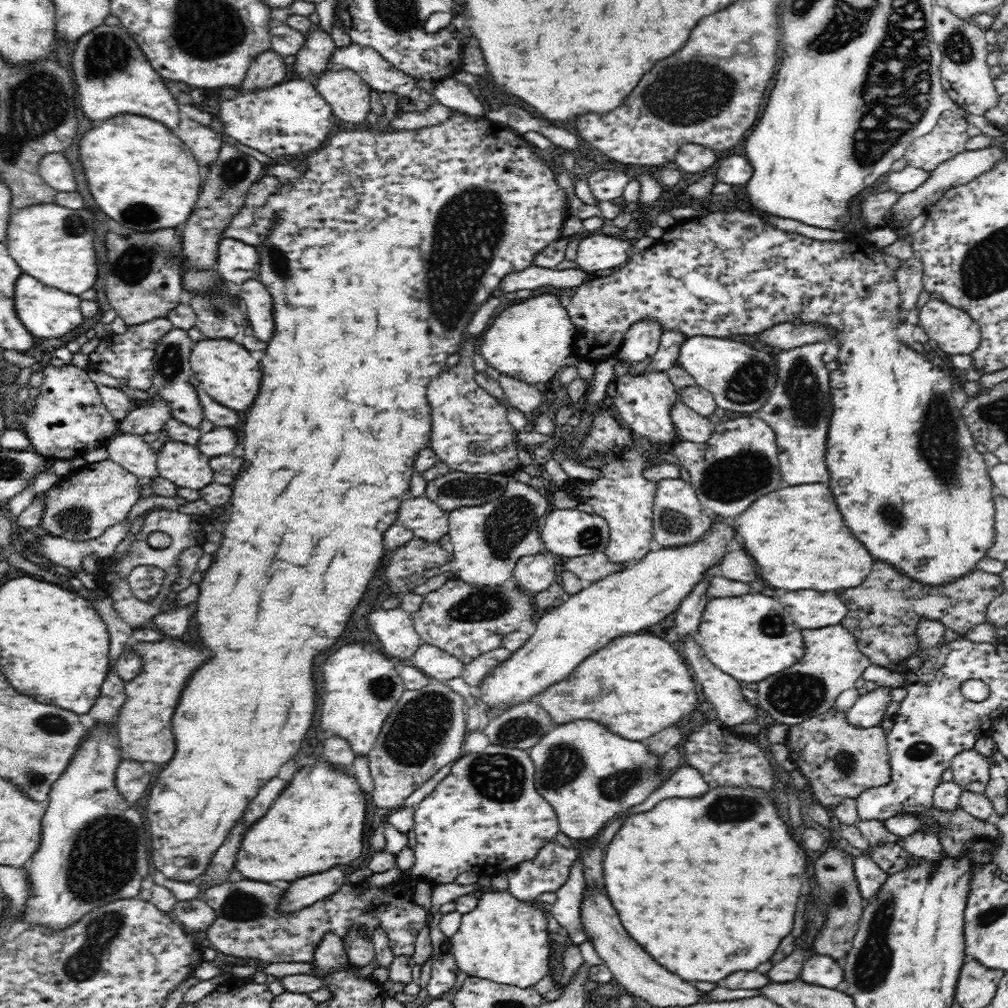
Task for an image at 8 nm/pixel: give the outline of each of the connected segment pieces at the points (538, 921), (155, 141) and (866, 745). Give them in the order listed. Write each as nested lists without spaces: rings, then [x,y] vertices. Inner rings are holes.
[[[487,890],[478,894],[478,906],[461,916],[458,932],[451,937],[457,967],[468,977],[527,989],[549,974],[550,942],[544,914],[531,901],[518,901],[507,891]]]
[[[120,114],[80,138],[80,160],[100,210],[127,231],[152,232],[184,224],[202,188],[202,168],[164,124],[146,116]]]
[[[831,708],[824,714],[789,726],[785,745],[791,760],[814,789],[814,800],[824,806],[840,804],[844,799],[858,798],[872,788],[888,786],[891,781],[886,731],[882,726],[856,728],[846,721],[846,712],[837,712]],[[818,733],[825,734],[826,738],[816,740],[814,736]]]

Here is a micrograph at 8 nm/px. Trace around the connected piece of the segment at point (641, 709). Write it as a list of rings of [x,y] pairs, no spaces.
[[[634,633],[619,636],[607,642],[604,648],[600,648],[594,655],[584,659],[570,676],[548,686],[533,700],[548,712],[553,726],[575,720],[594,720],[626,740],[644,742],[664,728],[676,724],[678,720],[696,708],[698,700],[696,700],[695,684],[694,677],[690,675],[684,659],[667,641],[650,634]]]

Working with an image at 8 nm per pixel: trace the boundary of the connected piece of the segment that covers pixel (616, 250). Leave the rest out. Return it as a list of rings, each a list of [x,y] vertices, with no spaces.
[[[592,234],[582,239],[576,250],[578,268],[596,273],[598,270],[618,270],[636,252],[632,243],[609,234]]]

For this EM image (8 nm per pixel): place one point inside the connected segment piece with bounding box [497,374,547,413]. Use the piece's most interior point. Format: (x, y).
(525, 397)

